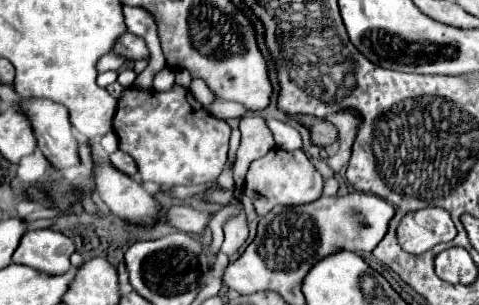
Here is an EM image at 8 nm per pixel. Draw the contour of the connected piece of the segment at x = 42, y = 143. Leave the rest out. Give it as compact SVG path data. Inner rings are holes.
M23 100L23 108L31 118L37 148L49 160L51 168L65 170L79 166L77 138L71 132L69 112L65 106L49 100Z

